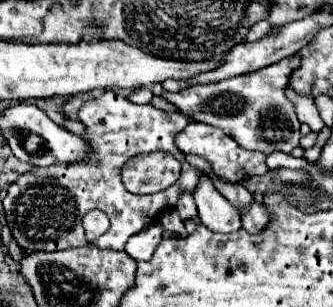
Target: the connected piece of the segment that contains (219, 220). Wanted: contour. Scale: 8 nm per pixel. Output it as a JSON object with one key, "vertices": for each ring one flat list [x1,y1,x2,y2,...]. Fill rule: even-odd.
{"vertices":[[200,174,192,196,198,206,200,224,204,224,208,230,228,234,242,228,240,212,214,188,214,182,208,174]]}

